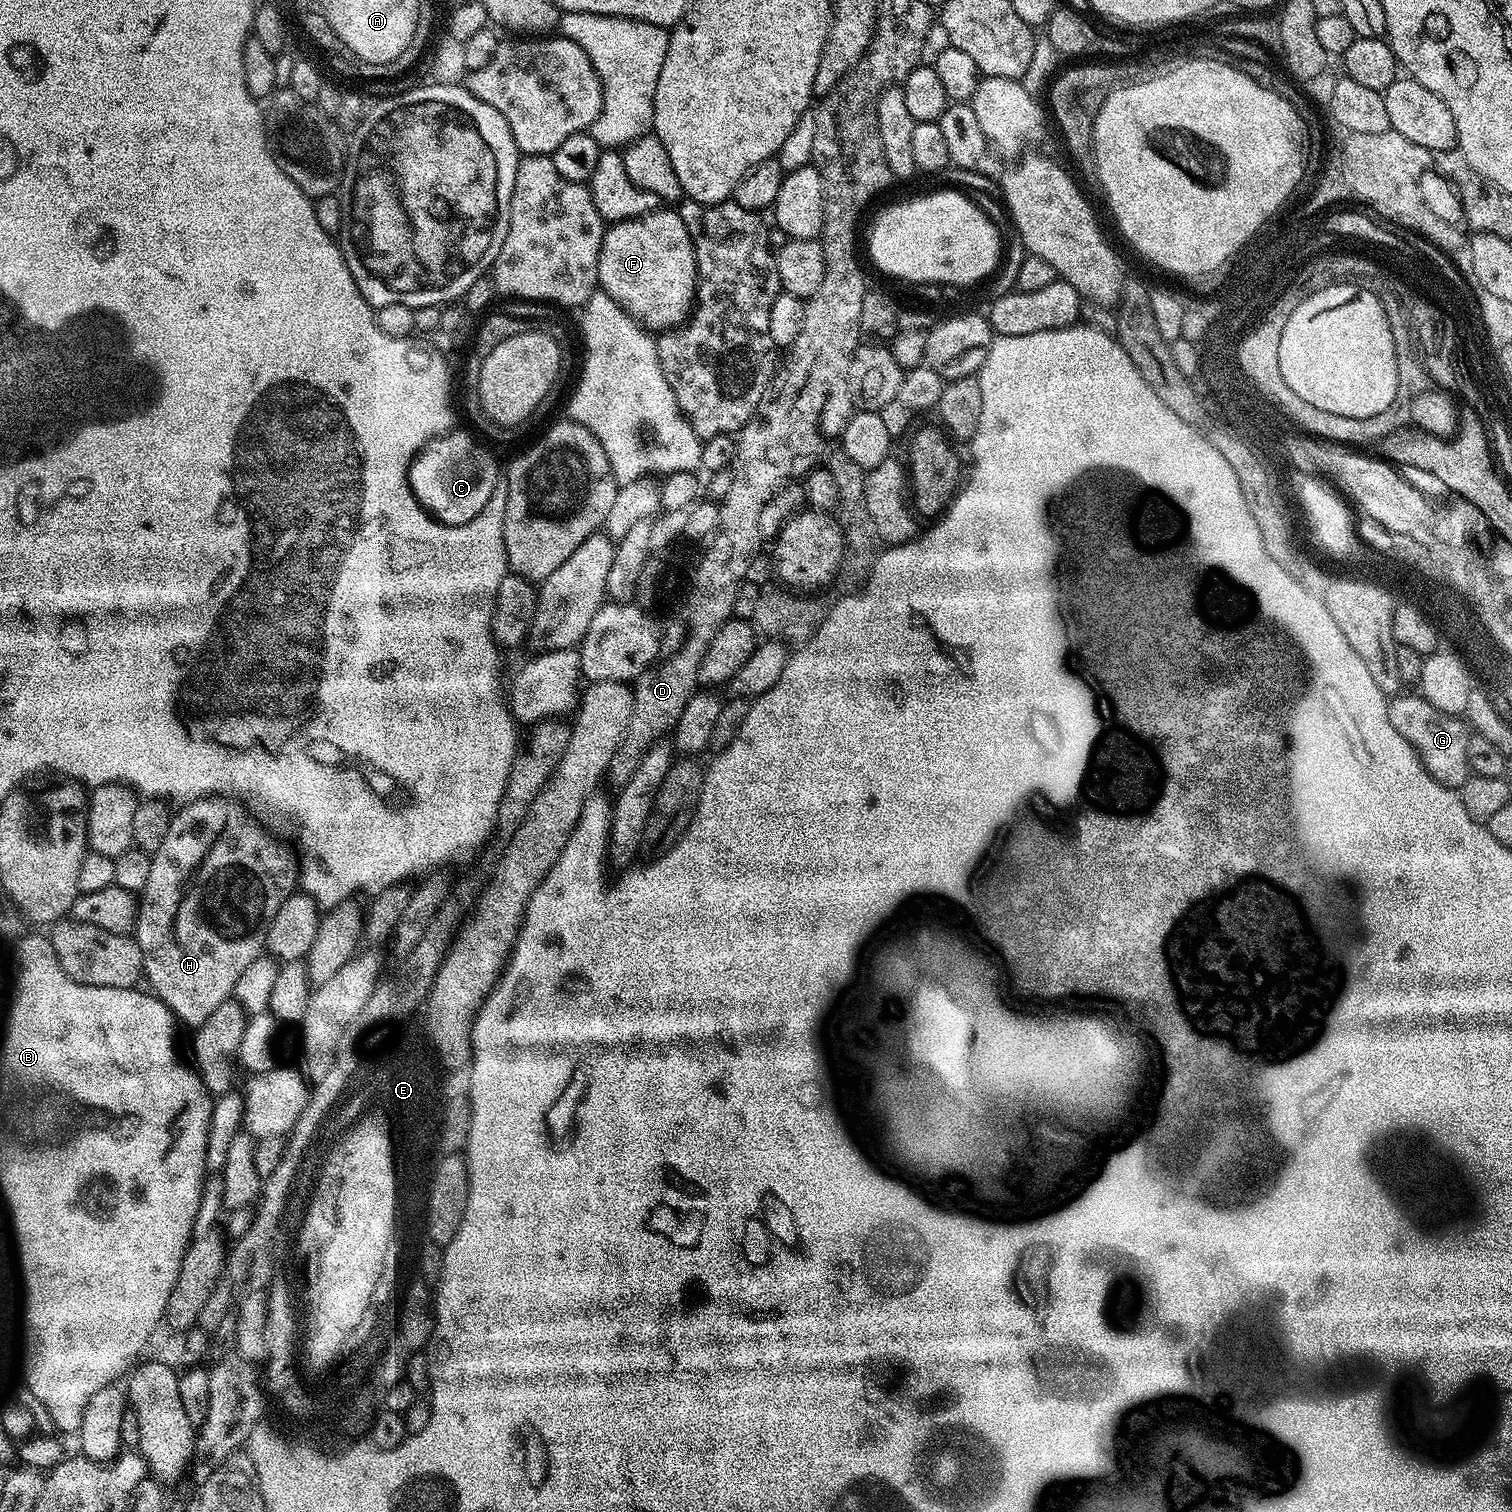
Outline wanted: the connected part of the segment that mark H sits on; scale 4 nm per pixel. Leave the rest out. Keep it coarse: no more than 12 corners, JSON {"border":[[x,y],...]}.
{"border":[[237,801],[178,874],[150,859],[134,939],[198,1026],[235,993],[298,860]]}

